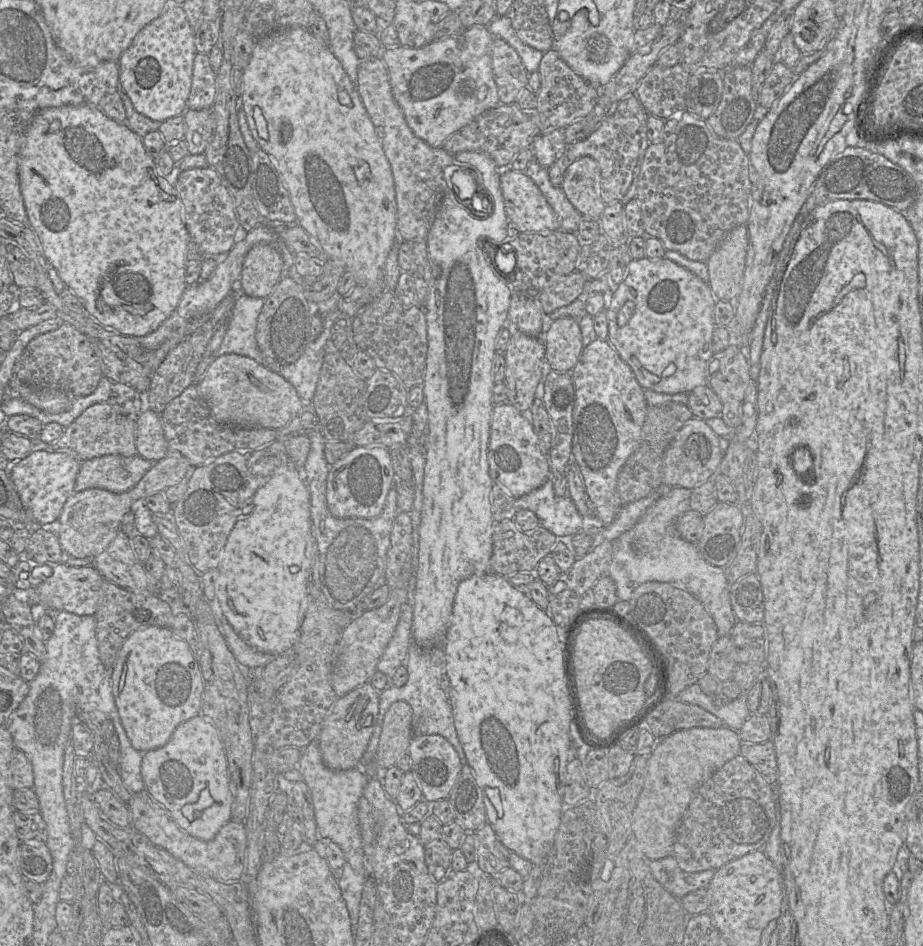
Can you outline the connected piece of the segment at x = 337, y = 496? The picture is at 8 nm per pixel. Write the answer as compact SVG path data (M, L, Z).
M351 447L345 456L329 468L326 484L328 509L337 518L376 518L384 508L387 494L394 486L395 479L389 449Z

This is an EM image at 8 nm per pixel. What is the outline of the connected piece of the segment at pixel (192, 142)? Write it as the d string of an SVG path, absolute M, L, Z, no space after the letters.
M212 109L191 110L183 113L186 124L184 140L190 154L205 152L214 131L214 114Z

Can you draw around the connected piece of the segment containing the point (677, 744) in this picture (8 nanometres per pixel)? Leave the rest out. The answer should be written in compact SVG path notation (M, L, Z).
M723 725L718 728L684 729L657 740L648 757L645 783L632 814L632 832L641 852L648 860L660 860L672 855L676 831L698 788L727 761L740 753L739 732Z

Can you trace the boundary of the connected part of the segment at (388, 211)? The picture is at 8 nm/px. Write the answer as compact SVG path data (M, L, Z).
M303 27L280 29L260 38L255 43L248 66L243 70L241 100L249 130L260 148L269 154L274 161L280 179L289 193L290 201L300 226L320 245L328 258L339 261L345 270L353 273L356 278L356 284L366 286L375 293L385 291L384 264L395 242L397 233L393 174L381 146L380 138L361 101L356 85L352 83L329 46Z

